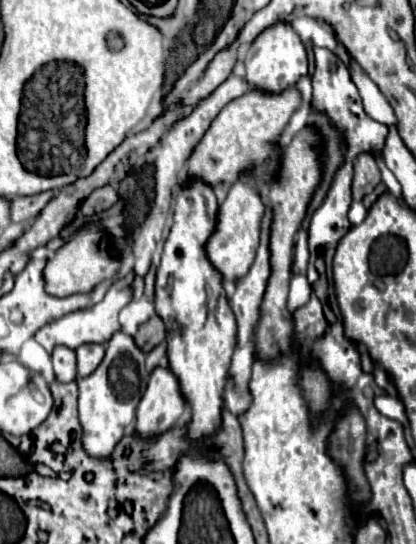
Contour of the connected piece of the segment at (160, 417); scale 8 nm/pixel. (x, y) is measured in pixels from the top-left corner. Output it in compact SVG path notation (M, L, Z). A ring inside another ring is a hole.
M168 366L154 368L148 388L136 410L136 432L160 434L172 428L186 408L176 374Z

